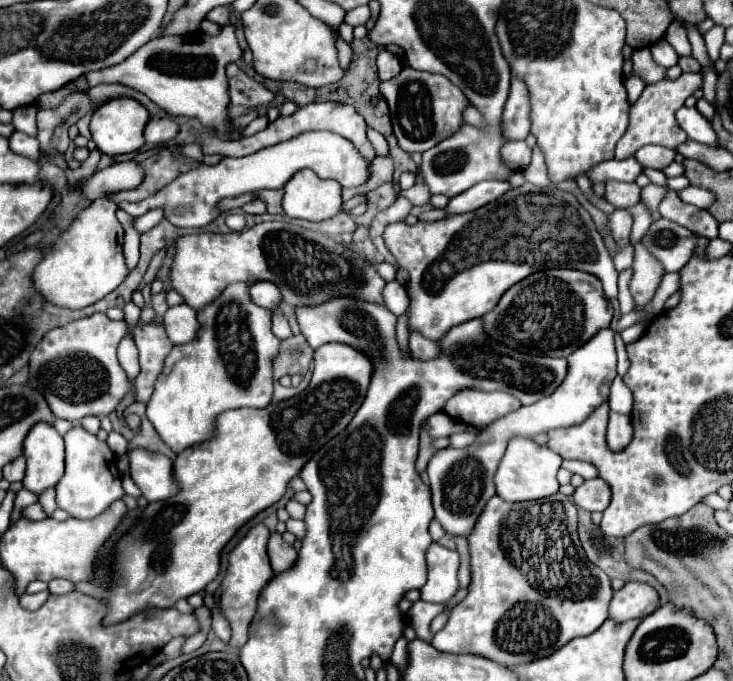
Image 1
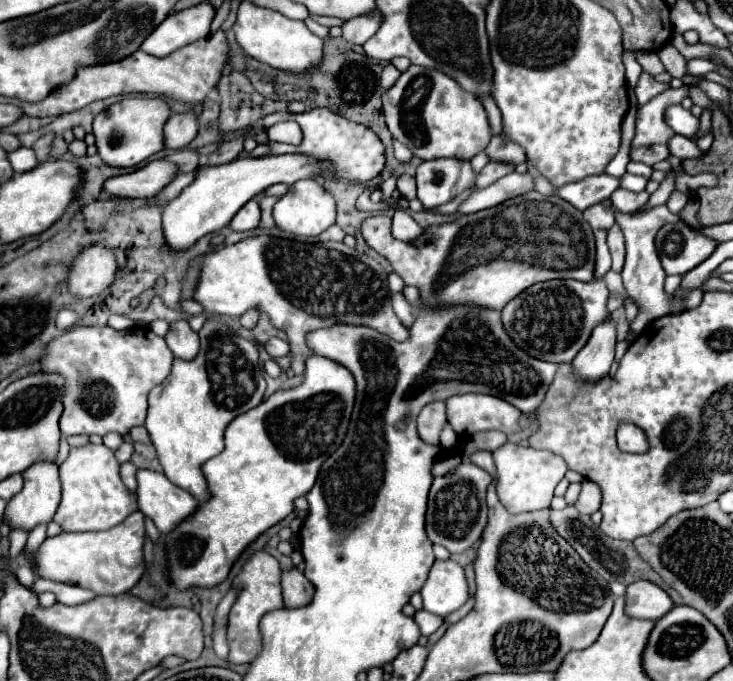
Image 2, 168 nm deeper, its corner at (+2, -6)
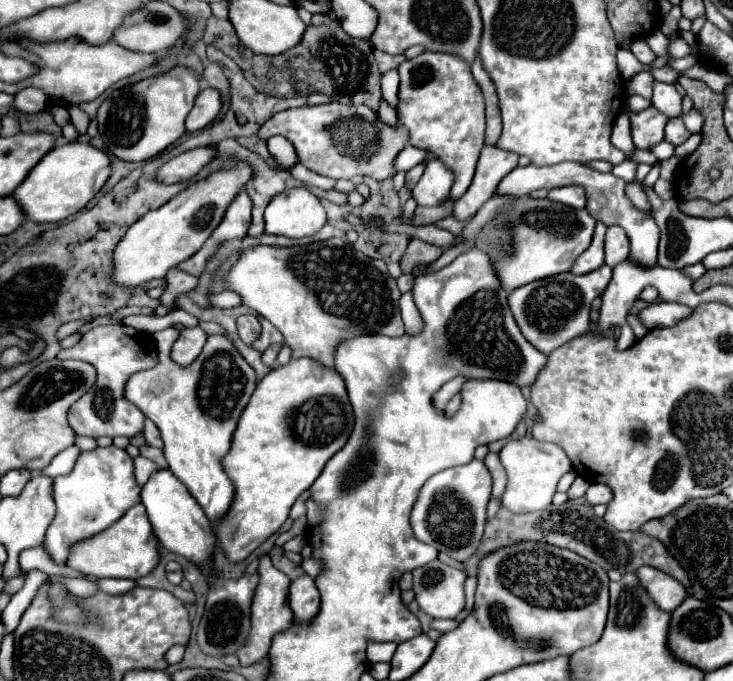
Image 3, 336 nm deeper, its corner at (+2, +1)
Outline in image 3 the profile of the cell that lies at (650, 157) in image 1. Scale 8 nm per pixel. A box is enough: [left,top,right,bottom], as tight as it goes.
[624,108,668,150]

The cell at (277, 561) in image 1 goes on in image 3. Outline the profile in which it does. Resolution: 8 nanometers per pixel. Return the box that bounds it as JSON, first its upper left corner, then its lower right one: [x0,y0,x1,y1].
[290,574,320,622]

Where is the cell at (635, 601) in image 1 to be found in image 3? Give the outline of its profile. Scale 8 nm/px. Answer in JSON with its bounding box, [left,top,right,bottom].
[636,566,686,612]

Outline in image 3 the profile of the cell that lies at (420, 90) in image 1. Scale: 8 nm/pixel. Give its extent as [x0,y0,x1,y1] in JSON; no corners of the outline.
[398,52,484,200]

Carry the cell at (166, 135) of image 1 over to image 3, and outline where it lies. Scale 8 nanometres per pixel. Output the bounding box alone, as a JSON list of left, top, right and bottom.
[186,88,222,132]

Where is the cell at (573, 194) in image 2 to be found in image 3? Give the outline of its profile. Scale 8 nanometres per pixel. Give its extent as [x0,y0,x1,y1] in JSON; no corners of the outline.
[548,186,584,208]

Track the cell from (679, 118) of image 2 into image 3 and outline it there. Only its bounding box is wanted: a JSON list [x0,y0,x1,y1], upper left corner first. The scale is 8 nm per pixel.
[652,82,682,118]

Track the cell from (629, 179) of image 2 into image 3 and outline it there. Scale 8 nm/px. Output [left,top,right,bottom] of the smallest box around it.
[614,160,636,182]

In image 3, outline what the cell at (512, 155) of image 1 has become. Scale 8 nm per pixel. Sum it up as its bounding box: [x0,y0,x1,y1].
[412,200,454,226]

